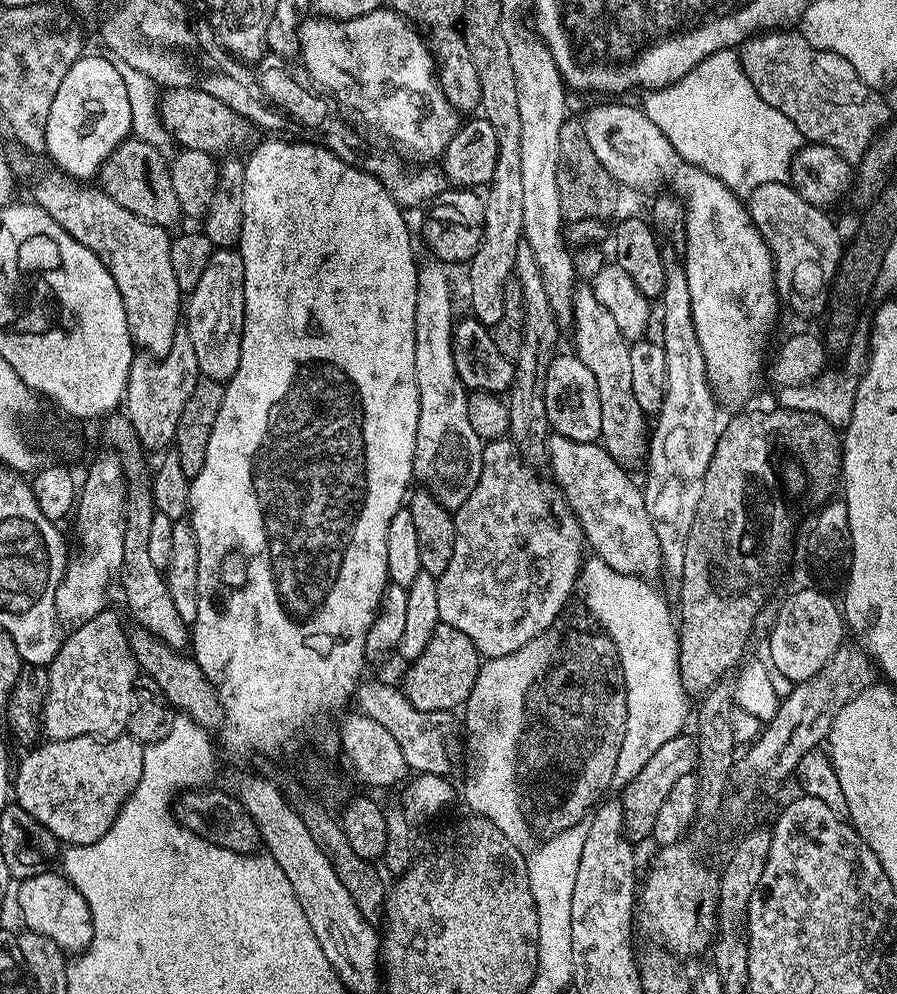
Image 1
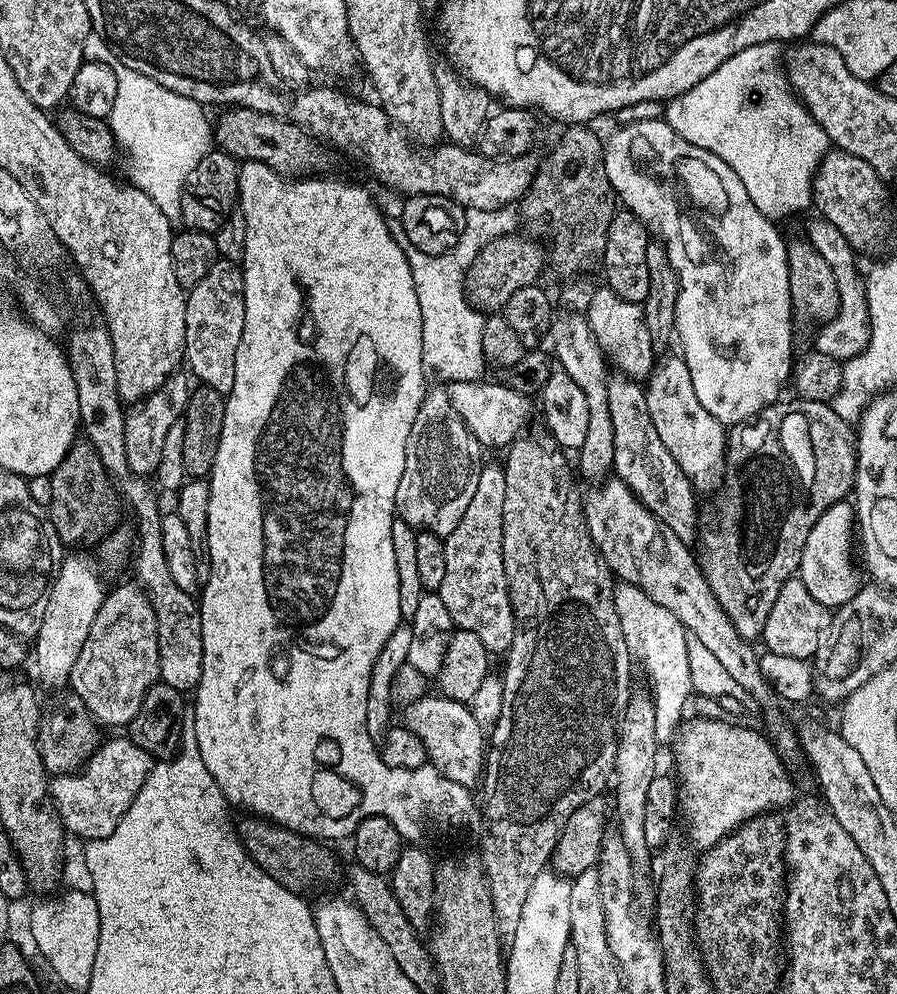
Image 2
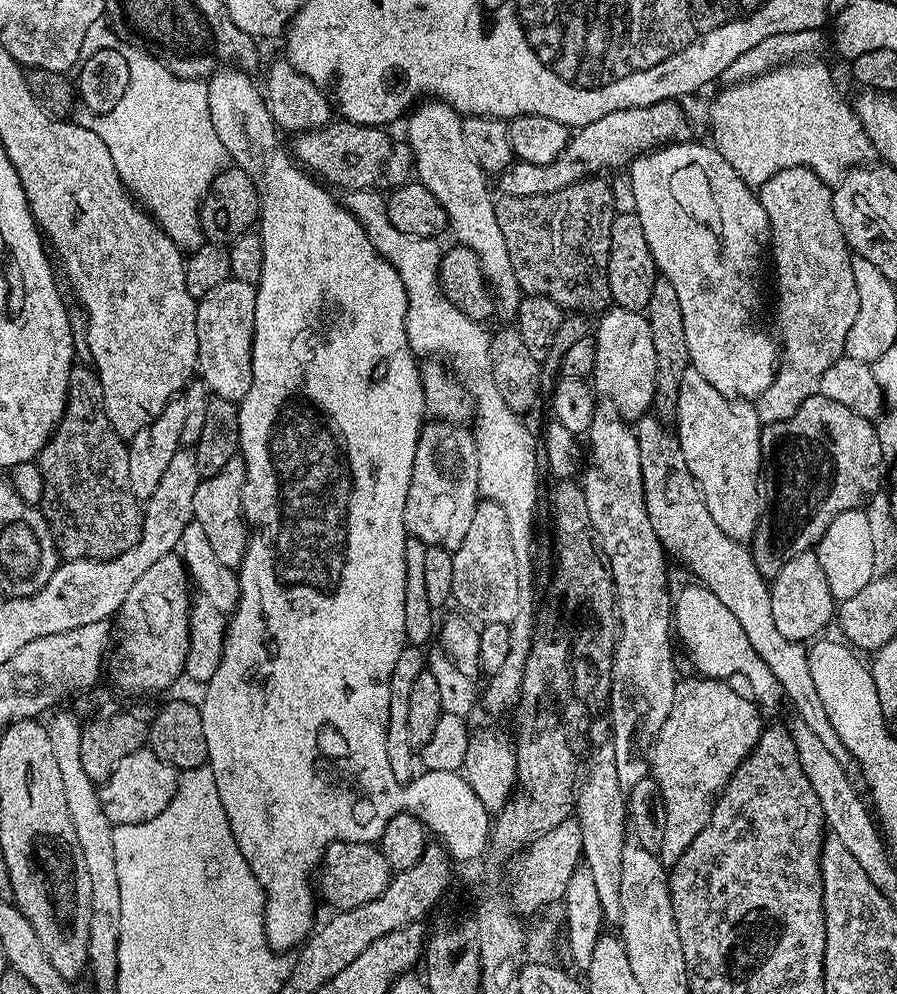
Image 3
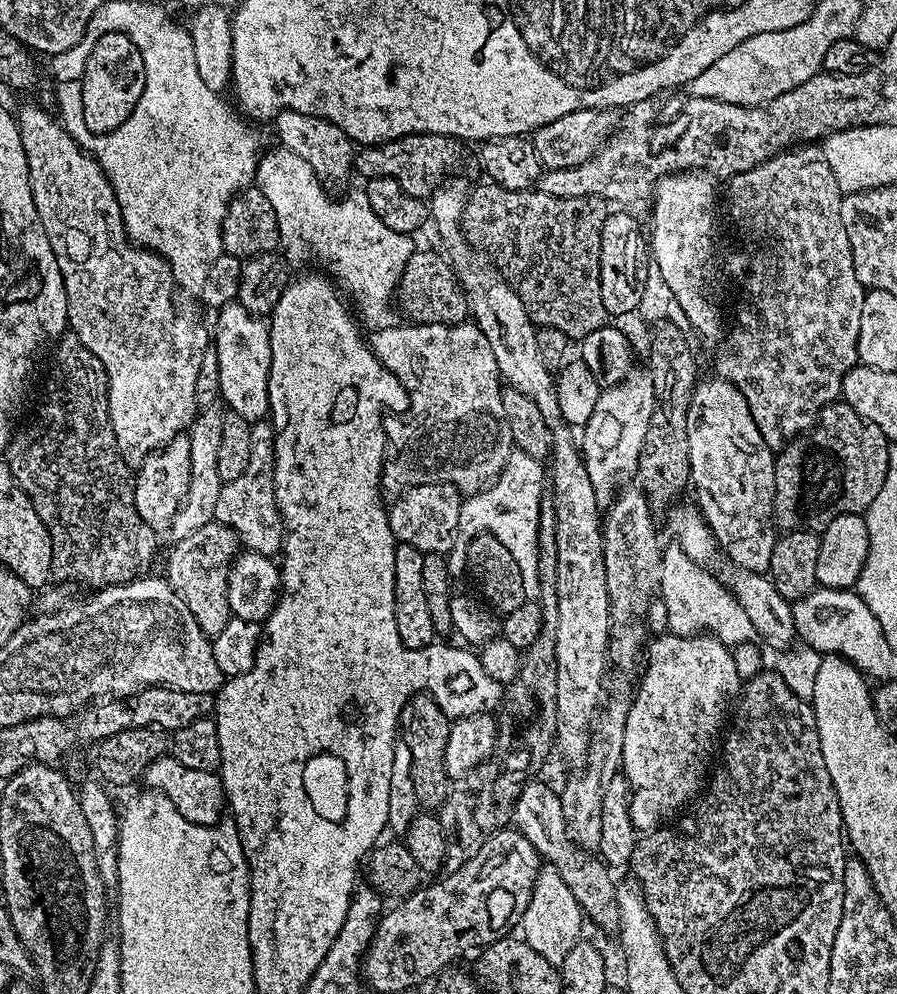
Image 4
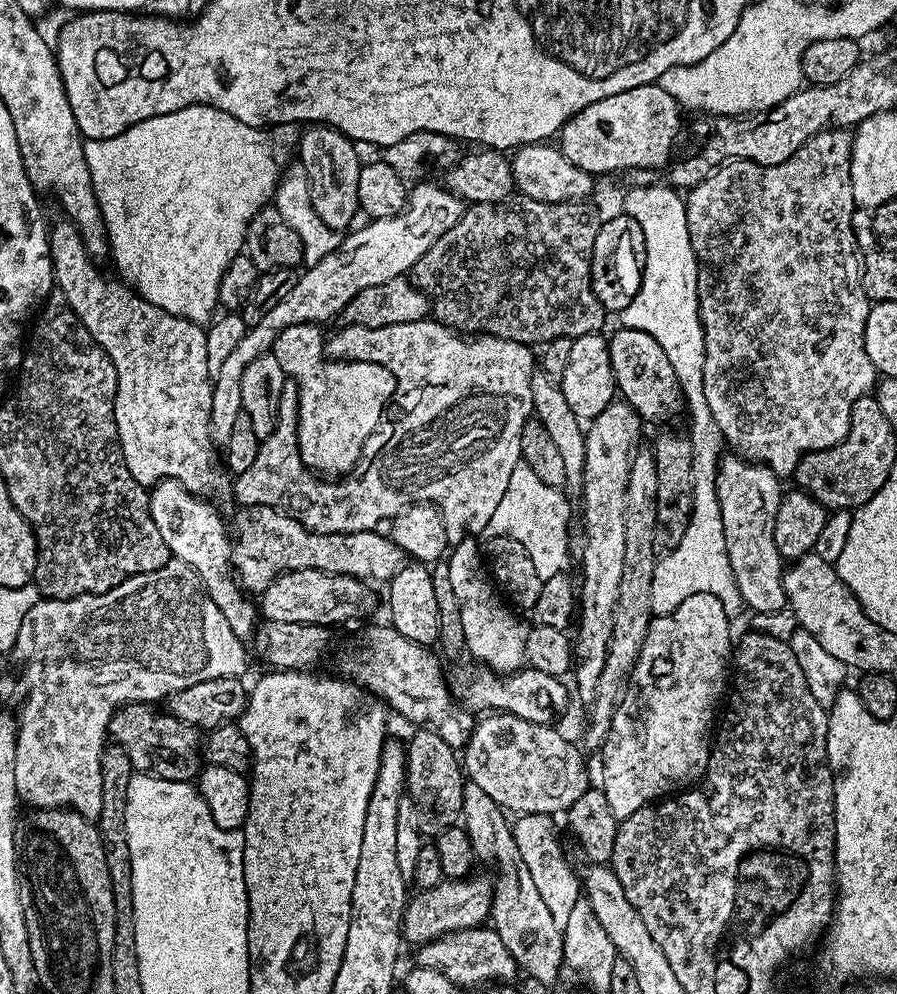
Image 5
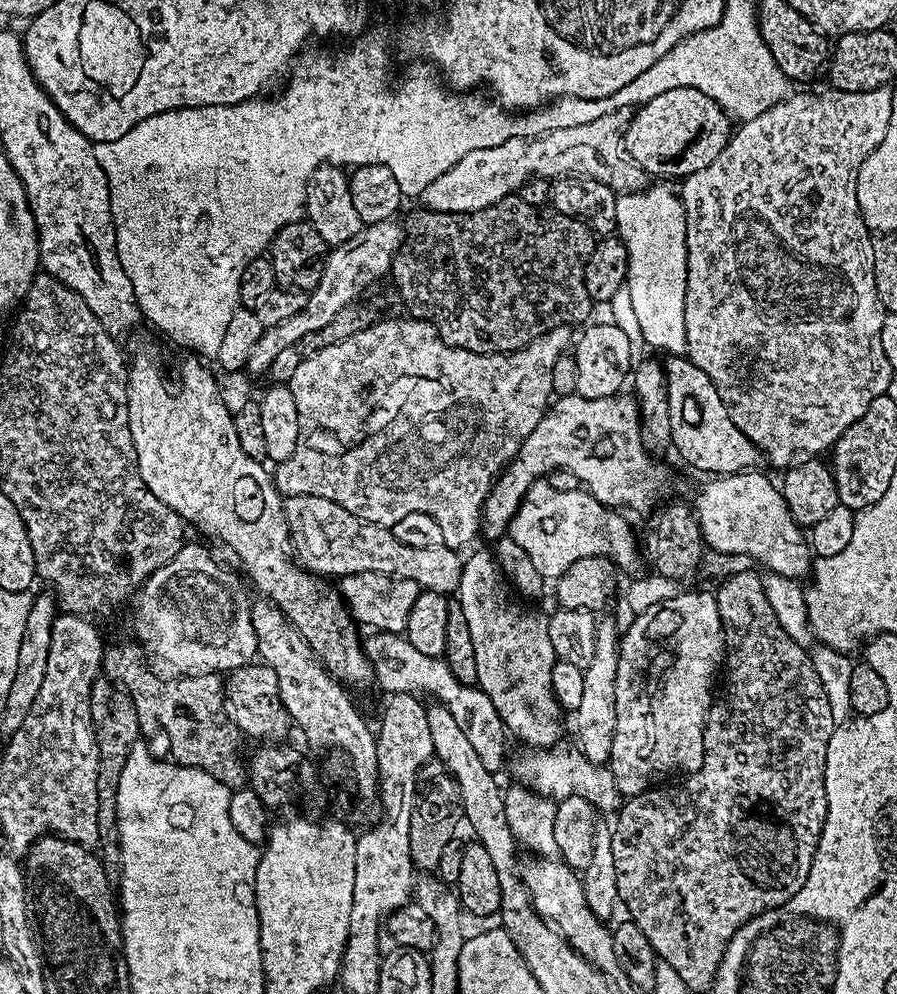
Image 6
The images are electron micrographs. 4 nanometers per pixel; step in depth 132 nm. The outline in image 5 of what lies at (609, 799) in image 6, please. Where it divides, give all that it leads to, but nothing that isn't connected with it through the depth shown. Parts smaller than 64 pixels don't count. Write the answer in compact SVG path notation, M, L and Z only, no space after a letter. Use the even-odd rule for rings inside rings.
M497 711L481 717L462 750L462 767L467 779L481 787L506 812L516 812L515 815L518 816L523 814L558 816L558 813L560 815L565 813L590 787L590 780L584 766L581 747L574 746L555 728L549 724L528 722L510 712Z

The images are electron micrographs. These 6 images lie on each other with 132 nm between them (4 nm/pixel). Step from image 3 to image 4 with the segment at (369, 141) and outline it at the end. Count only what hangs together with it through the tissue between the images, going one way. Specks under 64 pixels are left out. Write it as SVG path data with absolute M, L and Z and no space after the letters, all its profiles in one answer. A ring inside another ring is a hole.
M423 134L403 136L385 144L361 147L354 160L354 168L359 175L361 172L364 178L373 176L394 178L394 182L398 182L398 186L402 186L406 194L424 198L440 186L435 186L435 184L442 183L447 176L452 176L459 170L460 163L464 160L464 148L465 145L461 141L454 139L449 139L447 143L444 143L438 136ZM444 144L448 144L448 148Z

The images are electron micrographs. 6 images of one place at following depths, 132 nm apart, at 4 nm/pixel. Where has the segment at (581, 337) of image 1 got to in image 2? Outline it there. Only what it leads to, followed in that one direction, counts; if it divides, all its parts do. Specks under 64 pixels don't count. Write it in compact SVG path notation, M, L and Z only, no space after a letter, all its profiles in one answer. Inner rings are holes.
M616 374L608 381L608 401L612 409L610 418L614 426L614 472L624 485L640 499L660 522L674 530L678 538L686 542L697 539L696 496L697 489L678 466L674 454L658 438L658 430L652 421L648 403L644 401L645 389L637 381L623 374Z

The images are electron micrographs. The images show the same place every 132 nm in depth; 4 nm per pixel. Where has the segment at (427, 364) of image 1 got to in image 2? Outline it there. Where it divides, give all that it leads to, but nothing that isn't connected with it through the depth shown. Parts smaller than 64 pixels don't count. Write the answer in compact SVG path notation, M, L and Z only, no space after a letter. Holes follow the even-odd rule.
M443 387L436 388L433 392L431 389L418 410L418 418L414 418L414 426L410 426L410 438L406 446L406 466L402 470L396 495L397 517L407 522L411 528L432 532L441 538L449 536L454 526L462 522L462 514L466 514L466 506L470 506L470 498L474 498L474 490L478 490L484 453L485 449L478 438L451 404L447 391Z

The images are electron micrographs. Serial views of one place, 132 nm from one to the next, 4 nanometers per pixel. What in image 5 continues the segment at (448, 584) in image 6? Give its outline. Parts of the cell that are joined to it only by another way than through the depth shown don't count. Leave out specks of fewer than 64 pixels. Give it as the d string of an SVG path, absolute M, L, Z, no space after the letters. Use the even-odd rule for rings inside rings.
M261 504L255 506L248 506L243 509L244 513L236 520L236 532L234 528L234 539L232 540L232 563L235 571L238 573L238 580L241 585L249 593L252 594L263 594L268 587L270 582L275 580L277 575L281 572L293 572L294 570L322 570L323 572L333 572L335 576L354 576L358 580L365 582L371 581L371 576L376 580L384 580L383 582L390 582L398 574L398 570L402 570L406 563L406 557L404 552L397 544L392 540L391 535L385 534L383 531L373 530L371 532L347 532L346 534L322 534L321 532L311 532L305 524L299 524L293 516L288 515L286 512L281 512L270 506L262 506Z

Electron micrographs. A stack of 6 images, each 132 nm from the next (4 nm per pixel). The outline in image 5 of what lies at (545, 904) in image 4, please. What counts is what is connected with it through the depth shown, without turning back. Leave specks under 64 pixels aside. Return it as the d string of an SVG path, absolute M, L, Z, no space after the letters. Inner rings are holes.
M523 814L513 823L513 836L517 843L518 854L526 864L530 878L533 879L534 886L542 897L542 902L549 907L554 922L562 928L570 918L574 906L581 899L582 884L579 875L574 874L566 860L554 830L554 822L555 819L549 814Z

